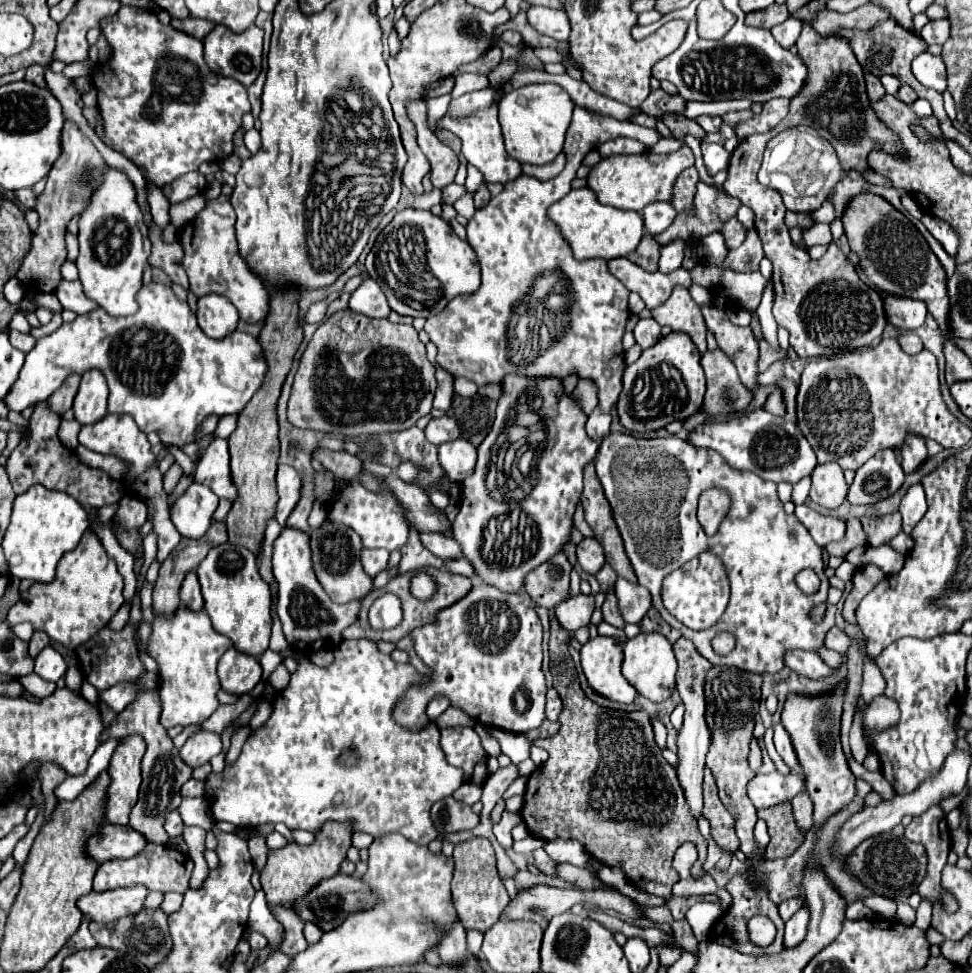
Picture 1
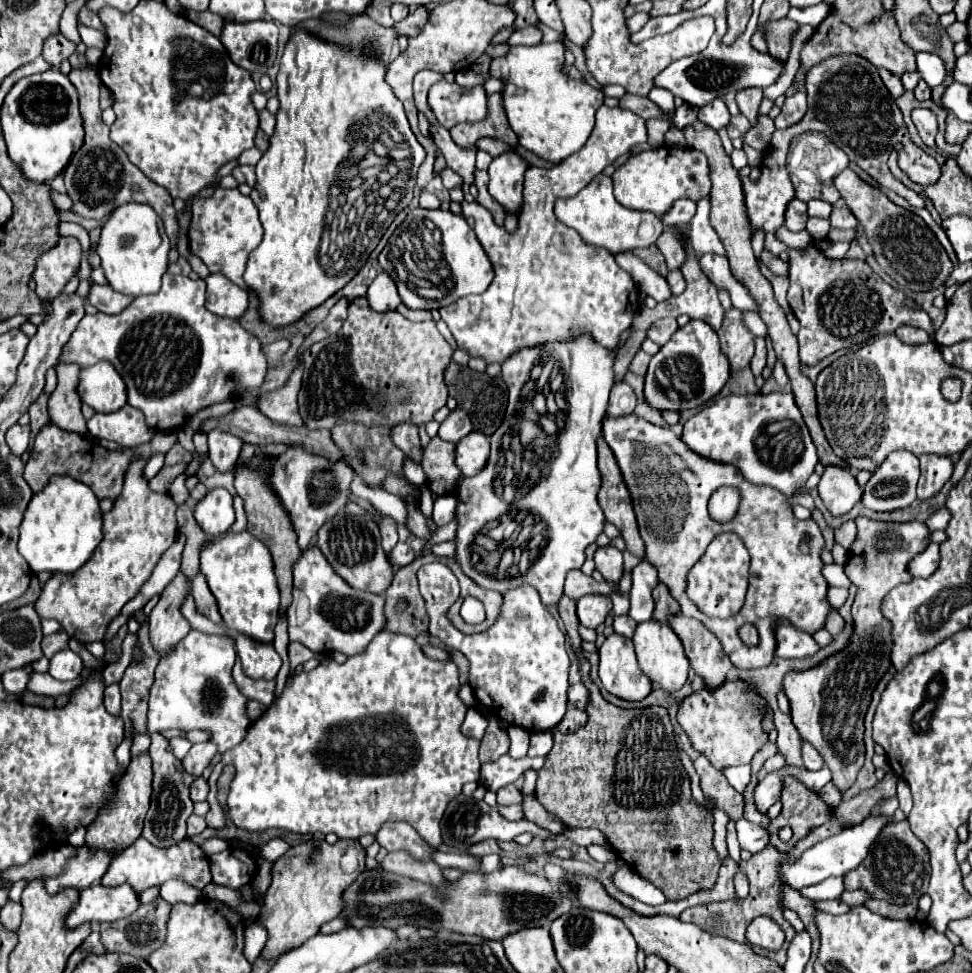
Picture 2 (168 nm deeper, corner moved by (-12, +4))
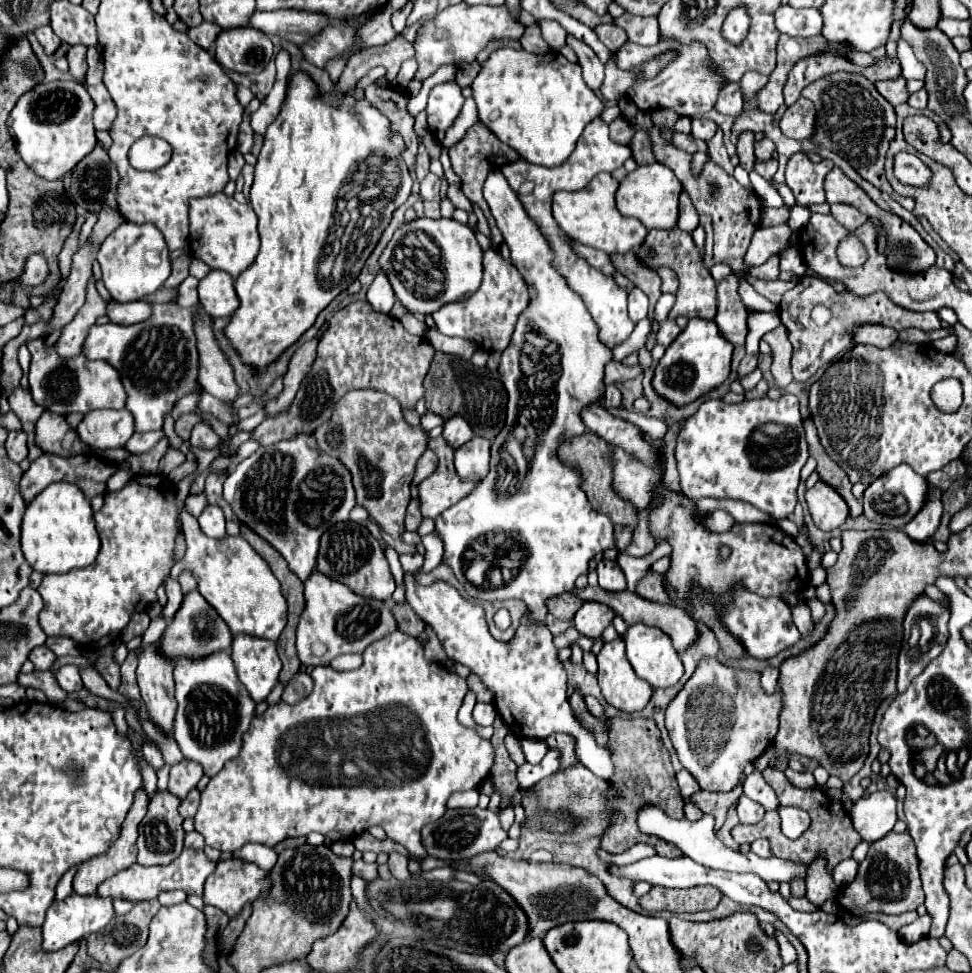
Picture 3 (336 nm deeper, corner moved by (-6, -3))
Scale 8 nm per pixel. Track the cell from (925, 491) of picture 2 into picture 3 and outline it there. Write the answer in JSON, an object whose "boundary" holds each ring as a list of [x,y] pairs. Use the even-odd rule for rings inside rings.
{"boundary":[[[931,486],[931,492],[925,506],[921,508],[921,512],[903,528],[905,534],[913,540],[913,542],[919,542],[919,544],[925,544],[925,542],[931,542],[935,530],[939,528],[939,522],[941,522],[941,490]]]}

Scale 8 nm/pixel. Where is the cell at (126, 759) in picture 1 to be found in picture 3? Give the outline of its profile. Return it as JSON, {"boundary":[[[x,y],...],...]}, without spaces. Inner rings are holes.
{"boundary":[[[139,790],[137,796],[135,796],[135,802],[123,822],[123,828],[121,828],[121,836],[119,840],[101,856],[89,860],[89,862],[83,862],[81,868],[77,868],[77,874],[73,878],[73,890],[81,896],[91,896],[97,892],[97,886],[111,878],[113,874],[129,868],[131,864],[135,864],[135,858],[137,858],[137,828],[139,828],[139,822],[143,820],[147,812],[147,796],[145,796],[145,790]]]}

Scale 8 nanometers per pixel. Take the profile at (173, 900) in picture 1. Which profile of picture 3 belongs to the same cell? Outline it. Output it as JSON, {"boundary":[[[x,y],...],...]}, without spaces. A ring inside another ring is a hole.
{"boundary":[[[171,890],[171,892],[161,892],[159,894],[159,902],[163,906],[173,906],[173,904],[179,904],[179,902],[185,902],[187,894],[181,892],[181,890]]]}

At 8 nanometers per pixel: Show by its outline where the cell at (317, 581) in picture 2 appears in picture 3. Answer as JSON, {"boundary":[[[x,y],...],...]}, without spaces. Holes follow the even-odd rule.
{"boundary":[[[315,570],[305,582],[305,610],[297,628],[297,654],[305,666],[329,664],[341,654],[363,654],[371,642],[389,636],[397,628],[399,626],[389,602],[357,596],[345,584],[335,582]],[[317,642],[327,648],[323,656],[313,656],[313,644]]]}

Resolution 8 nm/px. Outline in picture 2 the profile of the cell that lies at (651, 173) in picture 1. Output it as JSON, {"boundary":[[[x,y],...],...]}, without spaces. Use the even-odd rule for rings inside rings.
{"boundary":[[[659,147],[655,151],[643,151],[627,159],[613,173],[615,199],[627,209],[651,211],[655,215],[663,215],[677,199],[695,199],[701,201],[711,191],[707,157],[691,147]]]}

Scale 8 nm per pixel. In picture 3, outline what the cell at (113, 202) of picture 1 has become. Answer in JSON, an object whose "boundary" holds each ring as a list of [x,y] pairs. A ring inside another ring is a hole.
{"boundary":[[[123,222],[113,234],[105,238],[97,254],[97,262],[103,270],[105,288],[117,302],[133,302],[147,294],[153,294],[163,286],[171,274],[169,250],[155,226],[137,226],[133,222]]]}

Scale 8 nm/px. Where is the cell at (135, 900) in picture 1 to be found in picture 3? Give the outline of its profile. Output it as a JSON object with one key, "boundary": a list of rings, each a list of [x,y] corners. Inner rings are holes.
{"boundary":[[[71,894],[61,902],[53,902],[47,910],[47,918],[43,922],[43,950],[45,952],[55,952],[61,950],[77,940],[81,940],[87,934],[93,934],[97,930],[103,930],[111,918],[113,918],[113,900],[111,898],[101,898],[101,896],[79,896]]]}

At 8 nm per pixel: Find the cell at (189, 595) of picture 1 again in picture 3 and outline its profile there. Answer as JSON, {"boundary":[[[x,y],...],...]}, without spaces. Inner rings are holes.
{"boundary":[[[193,590],[193,592],[185,594],[181,608],[177,610],[173,620],[167,624],[165,632],[161,634],[157,652],[163,658],[169,658],[171,662],[175,662],[177,658],[183,658],[183,656],[185,658],[205,658],[209,654],[215,654],[217,650],[227,650],[231,646],[231,640],[233,640],[233,634],[231,634],[229,626],[225,624],[225,620],[197,590]]]}

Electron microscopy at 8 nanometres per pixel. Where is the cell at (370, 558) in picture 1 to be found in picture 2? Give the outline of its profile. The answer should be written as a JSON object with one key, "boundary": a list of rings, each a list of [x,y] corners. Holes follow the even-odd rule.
{"boundary":[[[397,543],[397,545],[393,547],[393,551],[389,553],[389,563],[391,563],[393,567],[409,565],[413,559],[415,559],[415,551],[413,551],[407,543]]]}

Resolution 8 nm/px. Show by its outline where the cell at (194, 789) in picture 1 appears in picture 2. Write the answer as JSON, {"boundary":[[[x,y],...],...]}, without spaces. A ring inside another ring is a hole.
{"boundary":[[[197,777],[193,783],[191,783],[191,801],[205,801],[209,795],[209,785],[203,777]]]}

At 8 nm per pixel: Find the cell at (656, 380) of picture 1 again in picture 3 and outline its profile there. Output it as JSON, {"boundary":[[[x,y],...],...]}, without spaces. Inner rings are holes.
{"boundary":[[[693,318],[661,358],[655,370],[653,388],[657,394],[667,398],[675,406],[685,406],[687,402],[693,402],[699,396],[707,394],[711,388],[721,386],[729,378],[731,354],[733,354],[733,344],[725,340],[715,320]]]}

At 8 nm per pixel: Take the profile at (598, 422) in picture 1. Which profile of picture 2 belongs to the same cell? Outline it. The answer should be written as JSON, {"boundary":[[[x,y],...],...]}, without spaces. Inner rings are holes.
{"boundary":[[[625,381],[615,383],[613,389],[611,389],[607,415],[625,417],[625,415],[631,415],[633,409],[635,409],[635,393],[633,393],[633,389]]]}

